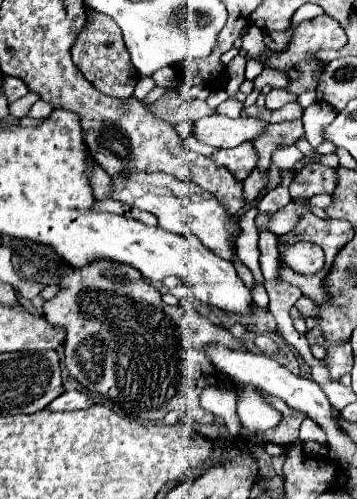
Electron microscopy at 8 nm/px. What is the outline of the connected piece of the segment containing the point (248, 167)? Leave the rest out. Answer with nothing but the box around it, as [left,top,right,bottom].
[211,142,257,180]

